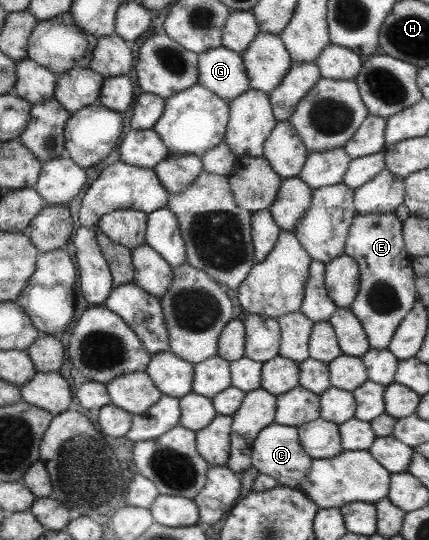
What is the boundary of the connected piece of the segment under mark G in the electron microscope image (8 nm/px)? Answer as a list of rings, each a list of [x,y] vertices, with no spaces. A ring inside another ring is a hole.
[[[223,46],[197,55],[197,83],[227,103],[249,89],[242,57]]]

